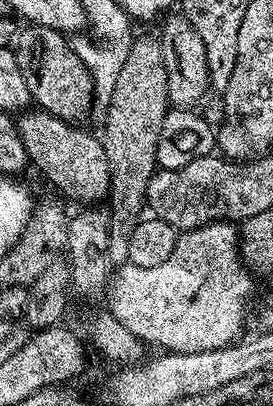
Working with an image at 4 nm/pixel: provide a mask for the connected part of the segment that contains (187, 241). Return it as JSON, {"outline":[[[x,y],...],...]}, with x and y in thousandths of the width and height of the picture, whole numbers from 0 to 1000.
{"outline":[[[784,542],[736,562],[663,571],[641,606],[582,655],[502,655],[476,645],[418,658],[392,690],[377,732],[392,764],[440,800],[502,828],[531,852],[564,847],[575,862],[714,872],[744,862],[802,862],[886,835],[897,766],[927,729],[930,672],[883,645],[875,562],[864,549]]]}

